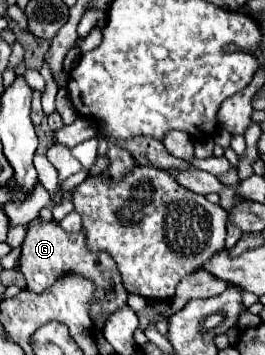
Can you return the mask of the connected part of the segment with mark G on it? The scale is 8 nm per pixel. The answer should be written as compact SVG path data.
M39 217L25 225L27 235L21 245L21 257L19 257L19 271L27 279L27 289L33 293L41 293L57 281L65 271L77 271L83 277L91 279L97 285L97 293L91 305L91 319L97 321L99 315L105 315L105 319L115 311L127 305L127 291L121 283L121 273L117 271L117 265L109 253L93 253L85 243L85 229L67 233L55 219L41 221Z

